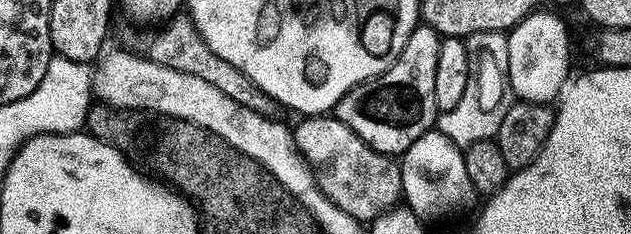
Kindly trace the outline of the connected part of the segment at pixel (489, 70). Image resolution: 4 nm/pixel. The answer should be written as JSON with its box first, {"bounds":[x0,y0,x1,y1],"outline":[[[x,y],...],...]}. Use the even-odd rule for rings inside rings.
{"bounds":[437,31,514,148],"outline":[[[502,31],[473,33],[465,40],[468,48],[468,76],[462,99],[454,109],[444,111],[437,121],[437,128],[457,146],[462,148],[481,139],[496,137],[514,100],[508,85],[509,47],[508,37]]]}

